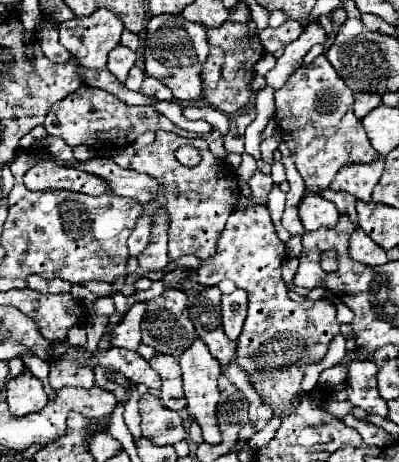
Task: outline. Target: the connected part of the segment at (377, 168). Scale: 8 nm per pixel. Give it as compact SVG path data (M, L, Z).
M377 161L373 165L349 165L341 169L341 173L333 179L329 189L345 191L359 201L369 203L373 187L381 179L381 173L383 173L383 161Z

